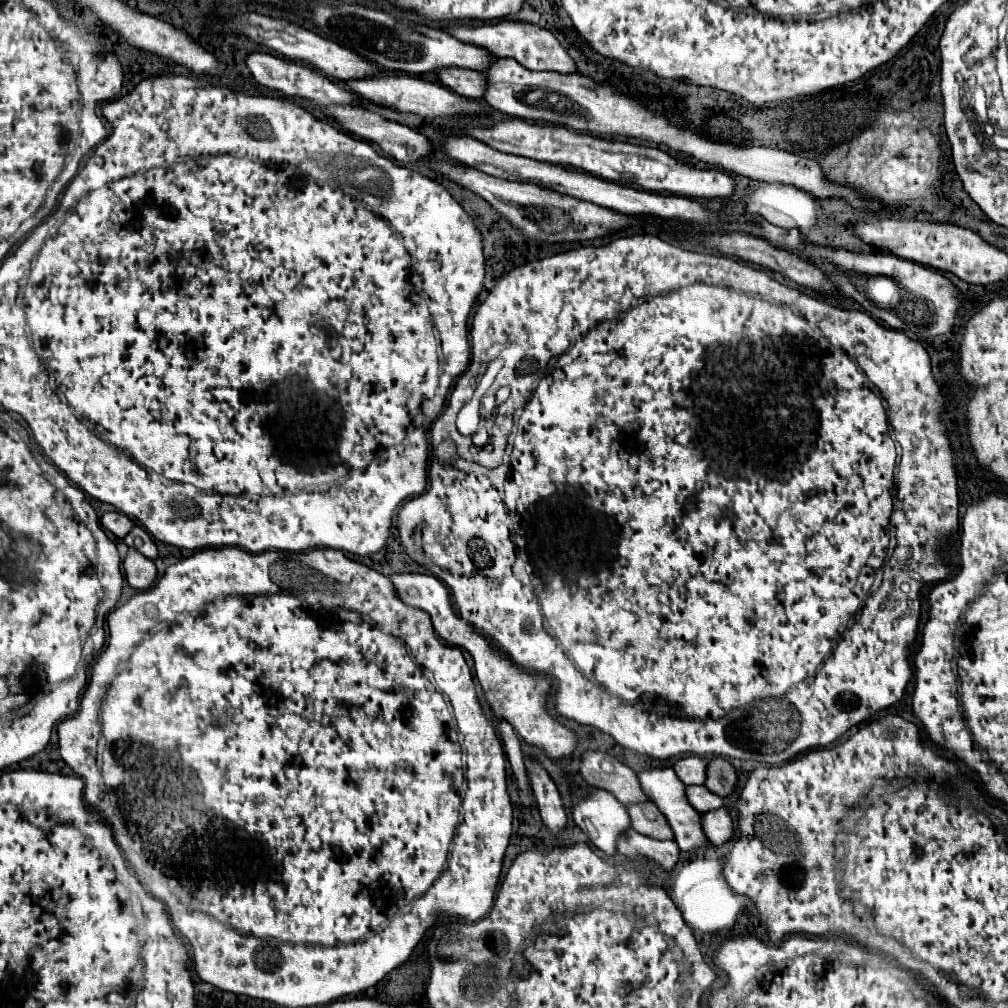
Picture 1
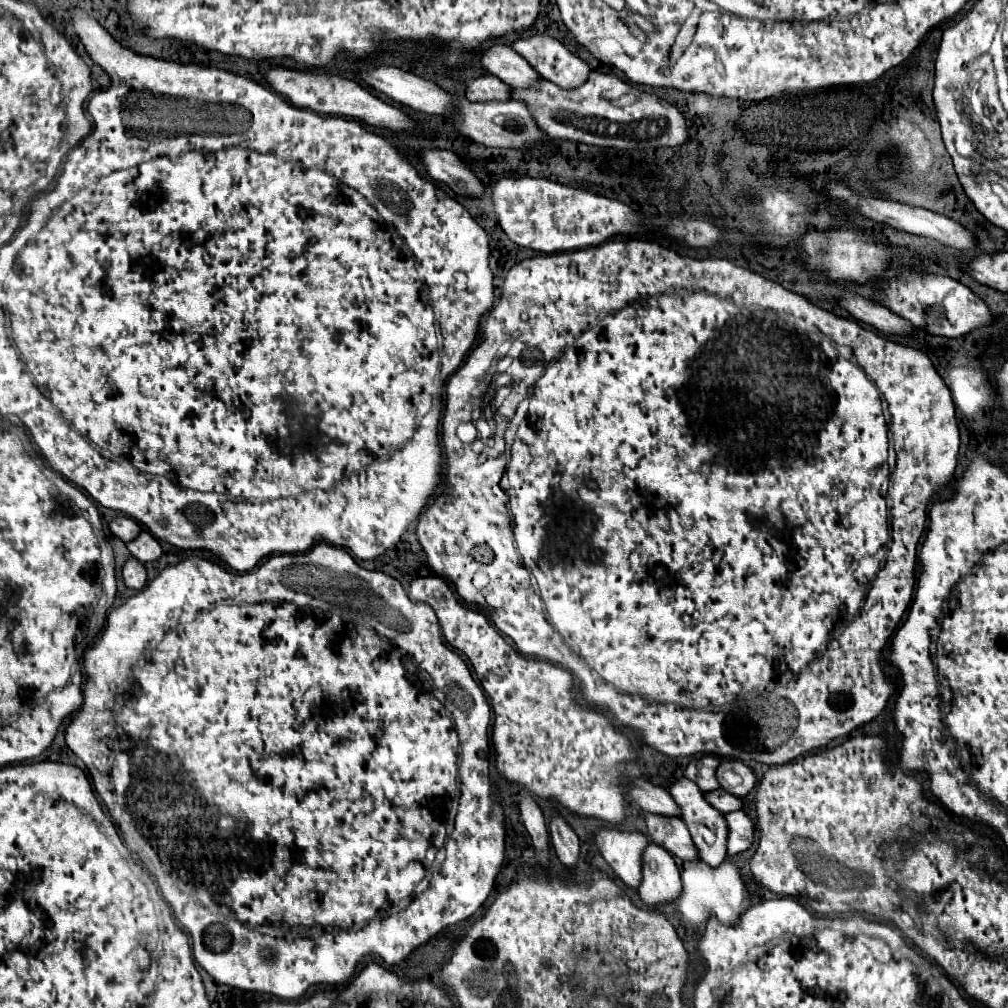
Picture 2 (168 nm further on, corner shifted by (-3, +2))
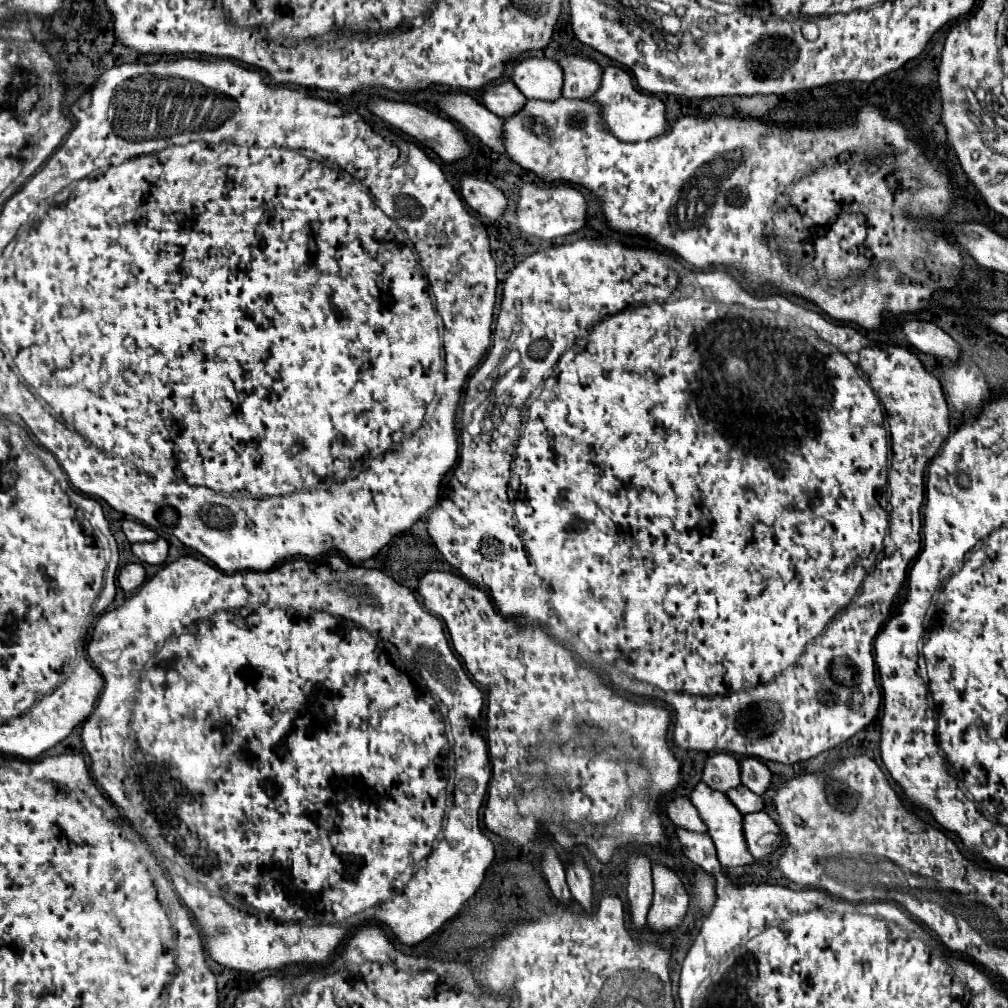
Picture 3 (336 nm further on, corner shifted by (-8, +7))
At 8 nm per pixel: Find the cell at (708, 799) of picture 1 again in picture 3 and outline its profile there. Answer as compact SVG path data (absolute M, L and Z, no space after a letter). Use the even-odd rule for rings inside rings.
M738 786L726 792L728 798L734 802L734 806L742 812L742 814L750 814L750 812L760 812L764 808L764 800L762 796L750 792L746 786Z

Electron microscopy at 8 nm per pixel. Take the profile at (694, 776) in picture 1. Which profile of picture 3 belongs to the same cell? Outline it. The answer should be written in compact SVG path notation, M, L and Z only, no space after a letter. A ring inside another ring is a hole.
M714 754L712 758L708 758L706 766L704 766L704 774L702 774L702 782L708 784L712 790L720 790L720 792L728 792L736 786L742 784L740 780L740 768L738 768L738 760L730 754Z

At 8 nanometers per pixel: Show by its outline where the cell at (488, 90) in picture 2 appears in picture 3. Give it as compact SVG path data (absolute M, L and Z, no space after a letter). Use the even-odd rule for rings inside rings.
M504 82L490 86L488 92L482 96L482 100L490 112L506 120L508 116L512 116L512 112L520 112L520 108L524 108L526 98L512 82Z

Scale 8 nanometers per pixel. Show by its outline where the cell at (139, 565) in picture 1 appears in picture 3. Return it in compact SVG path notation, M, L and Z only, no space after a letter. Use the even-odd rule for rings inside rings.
M126 564L120 574L118 574L118 586L124 592L132 592L136 588L140 588L146 580L146 572L142 564Z

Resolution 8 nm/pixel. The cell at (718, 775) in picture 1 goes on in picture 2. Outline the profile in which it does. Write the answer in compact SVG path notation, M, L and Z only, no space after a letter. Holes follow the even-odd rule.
M723 759L717 767L717 781L725 791L745 797L755 787L755 773L741 761Z

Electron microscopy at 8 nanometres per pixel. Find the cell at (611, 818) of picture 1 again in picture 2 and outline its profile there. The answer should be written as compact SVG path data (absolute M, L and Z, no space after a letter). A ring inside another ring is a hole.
M599 827L595 833L595 843L615 875L619 875L625 885L637 889L641 883L643 847L649 843L647 837L637 829L621 831Z

